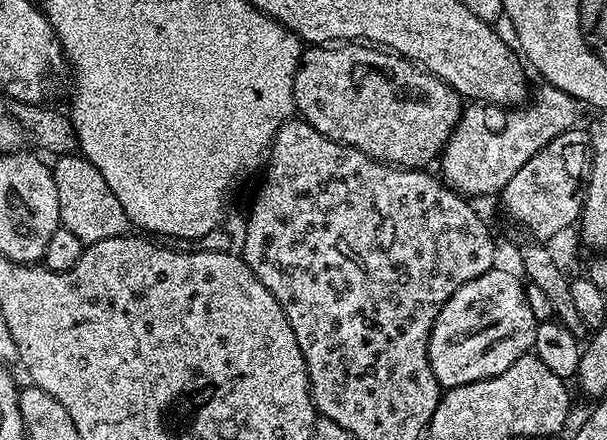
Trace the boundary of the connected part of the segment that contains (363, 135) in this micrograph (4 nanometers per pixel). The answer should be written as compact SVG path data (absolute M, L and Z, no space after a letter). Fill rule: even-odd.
M336 43L331 47L327 45L314 45L305 48L300 54L300 65L294 75L294 103L296 104L296 113L306 123L310 123L310 127L314 127L314 131L318 131L338 143L354 147L358 151L362 151L366 156L374 158L375 161L382 161L402 169L418 170L428 167L431 161L433 164L440 154L444 152L444 145L450 139L453 127L460 122L462 112L462 98L460 94L454 92L445 81L438 79L433 73L429 73L427 69L415 65L414 62L408 61L394 52L383 47L373 47L368 43Z

